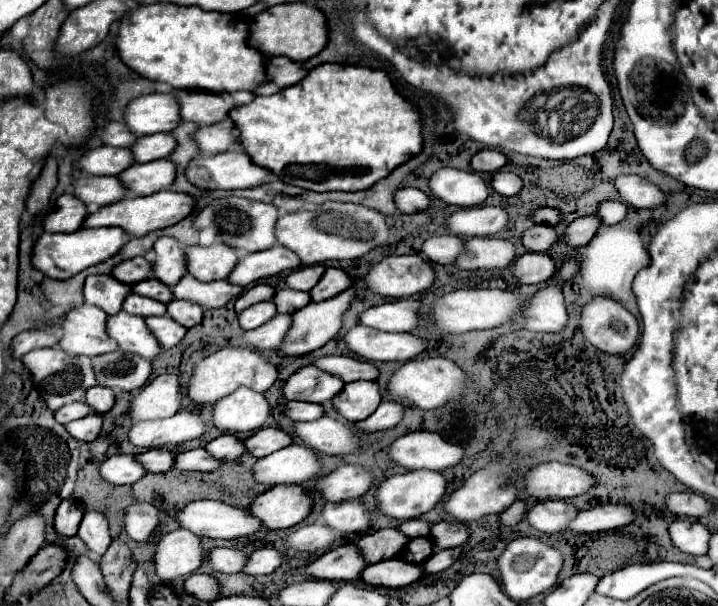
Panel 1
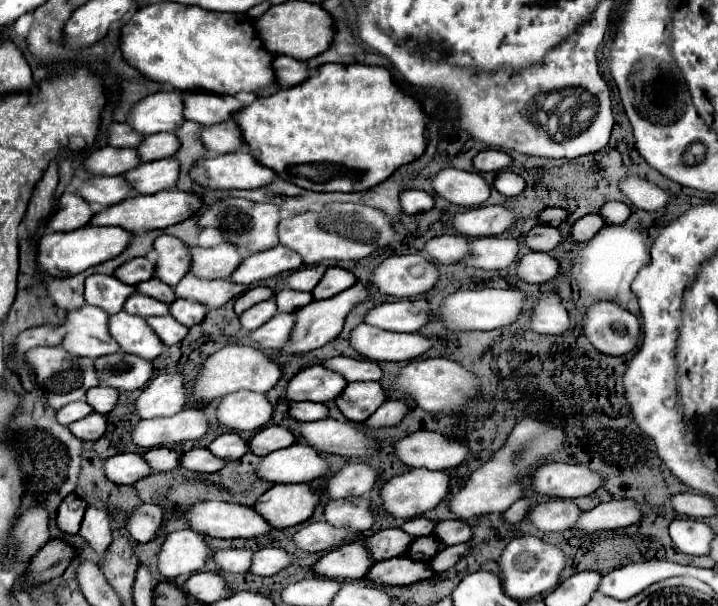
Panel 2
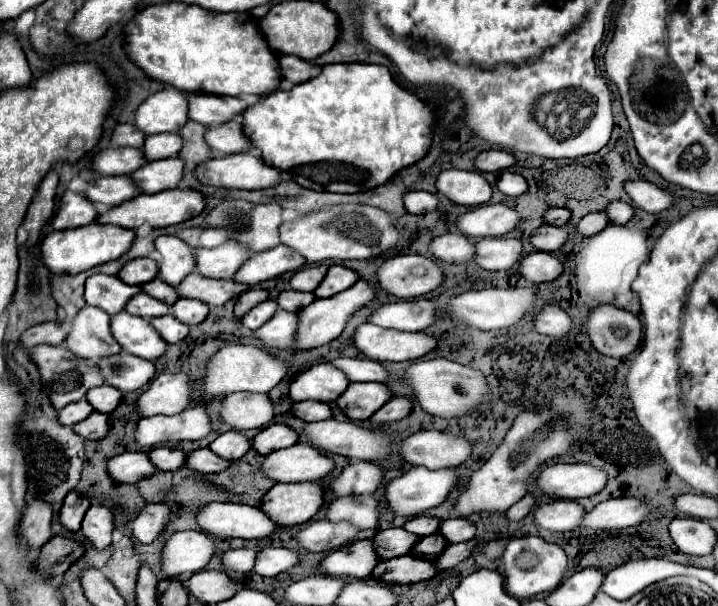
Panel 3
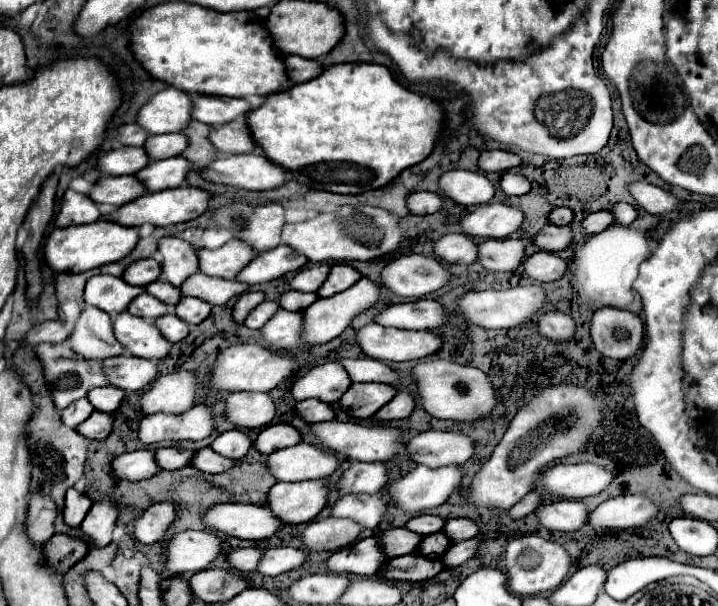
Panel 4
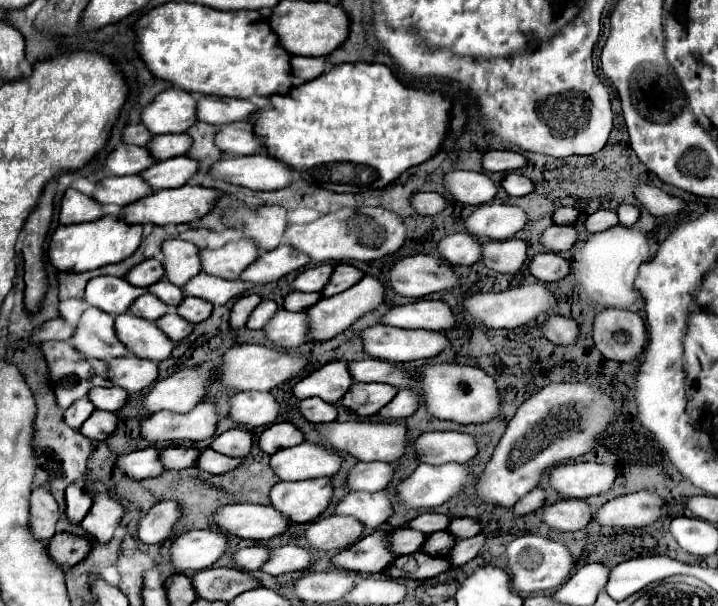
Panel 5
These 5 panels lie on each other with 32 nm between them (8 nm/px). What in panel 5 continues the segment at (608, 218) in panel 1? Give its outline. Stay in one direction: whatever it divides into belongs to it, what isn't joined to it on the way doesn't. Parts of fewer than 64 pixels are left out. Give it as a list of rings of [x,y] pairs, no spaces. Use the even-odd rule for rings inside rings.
[[[620,204],[616,208],[616,214],[618,214],[618,220],[622,226],[632,226],[640,218],[640,210],[630,204]]]

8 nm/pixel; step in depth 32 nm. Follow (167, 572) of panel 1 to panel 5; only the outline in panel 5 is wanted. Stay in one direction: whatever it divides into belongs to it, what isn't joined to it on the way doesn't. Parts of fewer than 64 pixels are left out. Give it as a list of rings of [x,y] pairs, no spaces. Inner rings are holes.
[[[188,530],[174,538],[170,546],[170,566],[176,574],[210,568],[228,548],[226,536],[216,530]]]

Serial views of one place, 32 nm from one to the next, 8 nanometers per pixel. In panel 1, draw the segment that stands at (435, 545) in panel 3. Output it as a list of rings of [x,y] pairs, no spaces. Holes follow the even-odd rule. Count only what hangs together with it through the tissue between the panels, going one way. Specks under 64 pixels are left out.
[[[412,538],[406,546],[404,546],[404,552],[402,552],[402,558],[404,560],[410,560],[412,564],[420,564],[422,560],[426,560],[428,556],[432,556],[434,548],[432,548],[432,542],[428,538]]]

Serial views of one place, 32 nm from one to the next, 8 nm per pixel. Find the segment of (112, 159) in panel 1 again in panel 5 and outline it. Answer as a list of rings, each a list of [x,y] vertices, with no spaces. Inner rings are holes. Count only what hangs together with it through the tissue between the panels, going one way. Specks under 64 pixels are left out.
[[[120,144],[104,158],[104,168],[114,176],[128,176],[128,174],[140,174],[154,162],[156,160],[150,156],[148,148]]]

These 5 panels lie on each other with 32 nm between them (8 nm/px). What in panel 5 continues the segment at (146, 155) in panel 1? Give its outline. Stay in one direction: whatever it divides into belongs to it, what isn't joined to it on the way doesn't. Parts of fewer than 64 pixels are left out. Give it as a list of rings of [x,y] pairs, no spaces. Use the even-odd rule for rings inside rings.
[[[164,134],[164,136],[154,136],[146,148],[156,160],[168,160],[186,154],[190,146],[192,140],[188,134]]]

